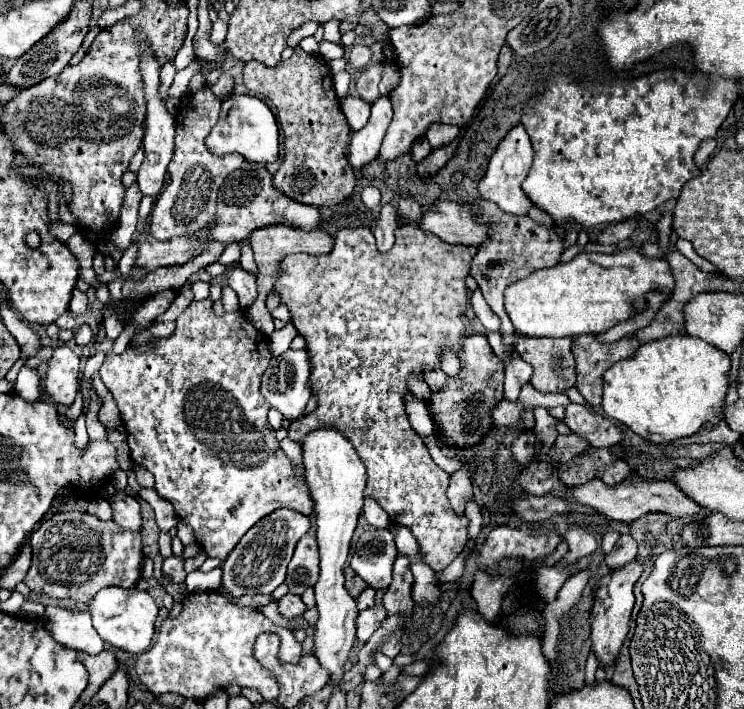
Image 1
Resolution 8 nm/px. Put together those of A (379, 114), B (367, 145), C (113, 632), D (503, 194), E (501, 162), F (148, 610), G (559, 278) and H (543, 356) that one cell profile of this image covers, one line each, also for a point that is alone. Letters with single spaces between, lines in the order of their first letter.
A B
C F
D E
G
H

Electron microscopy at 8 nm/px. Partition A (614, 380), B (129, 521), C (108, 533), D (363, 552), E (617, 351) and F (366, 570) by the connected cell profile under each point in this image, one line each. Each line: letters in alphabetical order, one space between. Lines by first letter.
A
B
C
D F
E

